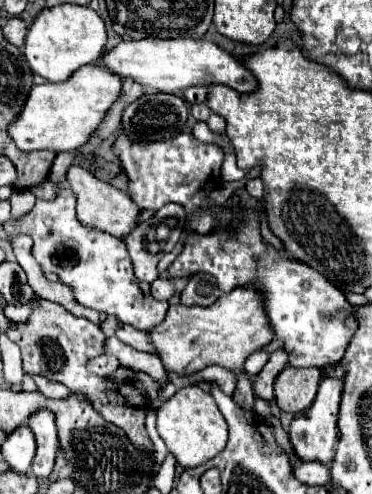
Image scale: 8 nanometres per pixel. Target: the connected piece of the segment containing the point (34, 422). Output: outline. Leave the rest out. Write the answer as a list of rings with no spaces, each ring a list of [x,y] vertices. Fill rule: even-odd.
[[[48,410],[38,412],[28,420],[28,426],[34,432],[38,446],[30,470],[36,478],[48,478],[54,468],[54,460],[58,452],[58,434],[56,434],[54,416]]]

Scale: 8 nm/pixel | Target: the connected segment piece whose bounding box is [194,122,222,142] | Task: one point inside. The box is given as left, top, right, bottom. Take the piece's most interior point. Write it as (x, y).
(201, 131)

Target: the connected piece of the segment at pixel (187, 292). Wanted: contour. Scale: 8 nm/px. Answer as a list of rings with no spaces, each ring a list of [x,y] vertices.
[[[202,272],[202,274],[194,274],[188,280],[180,300],[184,306],[210,306],[212,302],[216,302],[218,296],[220,296],[218,282],[214,280],[214,276]]]

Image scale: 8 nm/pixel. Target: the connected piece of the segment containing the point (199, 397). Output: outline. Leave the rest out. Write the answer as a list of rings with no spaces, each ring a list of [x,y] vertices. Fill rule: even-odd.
[[[198,386],[180,388],[162,408],[158,410],[158,434],[166,442],[168,450],[176,456],[178,464],[184,468],[196,468],[214,458],[228,440],[228,426],[218,406],[214,404],[212,394],[204,392]]]

